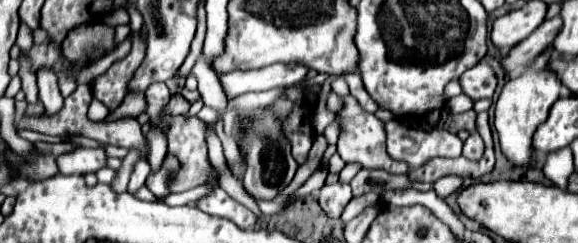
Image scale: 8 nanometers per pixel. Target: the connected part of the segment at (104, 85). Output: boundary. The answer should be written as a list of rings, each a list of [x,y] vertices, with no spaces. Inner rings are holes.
[[[135,37],[131,51],[125,55],[125,59],[115,61],[109,71],[101,77],[97,77],[91,85],[93,97],[99,99],[103,105],[107,105],[109,111],[117,109],[121,101],[127,95],[127,81],[135,75],[135,69],[139,67],[139,61],[143,61],[143,37]]]

